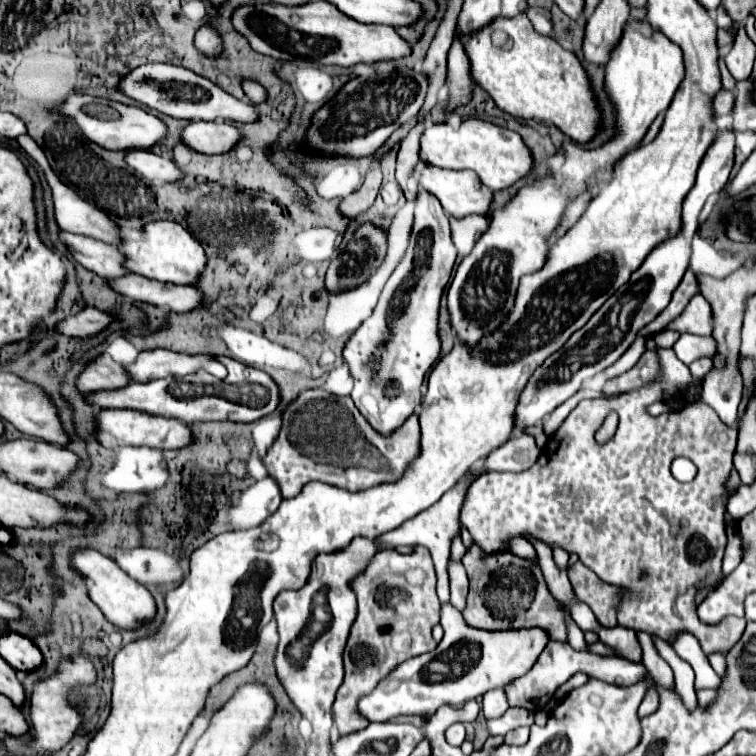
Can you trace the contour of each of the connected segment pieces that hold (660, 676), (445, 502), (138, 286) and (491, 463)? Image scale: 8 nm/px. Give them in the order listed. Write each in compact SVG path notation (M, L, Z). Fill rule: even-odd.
M637 631L638 642L642 646L642 664L656 676L656 684L662 684L662 686L670 686L674 676L672 676L672 668L658 656L654 644L652 644L652 638L643 631Z
M460 480L458 486L454 486L448 494L444 494L444 498L440 498L440 502L436 502L436 506L420 512L416 518L410 518L408 522L404 522L404 526L398 526L396 530L390 530L388 534L382 534L380 538L376 538L376 544L380 550L396 550L396 546L424 546L430 550L437 577L436 592L441 604L450 601L447 563L450 558L450 542L456 536L456 532L460 530L458 516L460 516L466 488L468 488L468 482Z
M126 272L120 278L106 278L106 284L122 296L154 306L168 306L174 312L194 310L202 298L202 294L192 286L176 286L170 282L146 278L136 272Z
M532 434L512 436L506 444L496 448L486 460L486 470L510 470L522 472L536 464L540 456L540 448L536 446L536 438Z

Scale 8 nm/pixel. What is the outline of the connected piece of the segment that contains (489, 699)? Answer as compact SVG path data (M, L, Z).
M490 690L490 692L484 694L482 712L484 712L486 720L500 718L506 710L508 710L508 700L504 698L504 692L502 690Z

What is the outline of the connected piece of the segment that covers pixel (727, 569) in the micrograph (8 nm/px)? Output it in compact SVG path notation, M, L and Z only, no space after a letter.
M732 526L732 530L728 532L726 554L724 554L724 560L722 560L722 580L740 564L740 560L742 560L742 542L740 542L736 528Z

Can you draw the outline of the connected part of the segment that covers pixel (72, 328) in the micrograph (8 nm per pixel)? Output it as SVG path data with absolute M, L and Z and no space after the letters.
M86 306L86 310L80 310L76 314L66 316L64 320L58 320L54 328L58 334L64 334L64 336L88 338L88 336L94 336L96 332L104 330L110 320L112 320L110 314Z

